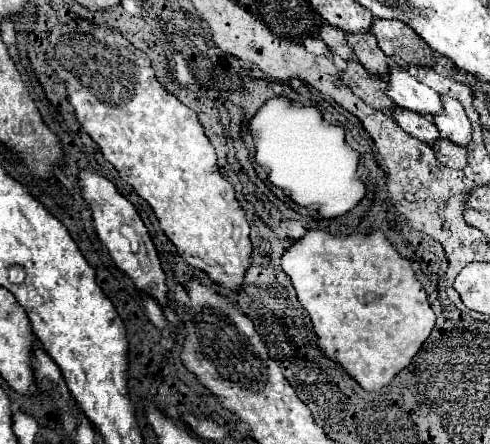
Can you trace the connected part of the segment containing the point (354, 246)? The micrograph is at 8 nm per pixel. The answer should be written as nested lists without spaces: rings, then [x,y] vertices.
[[[310,230],[284,252],[282,270],[290,276],[298,300],[310,314],[320,352],[340,364],[364,390],[374,392],[388,386],[396,374],[410,366],[434,328],[434,312],[410,262],[394,250],[380,230],[368,236],[332,236],[328,232]]]

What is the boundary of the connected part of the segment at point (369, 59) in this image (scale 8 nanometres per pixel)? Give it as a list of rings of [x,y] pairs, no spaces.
[[[346,32],[346,40],[366,70],[372,70],[378,76],[386,76],[386,56],[378,48],[376,38],[370,32]]]

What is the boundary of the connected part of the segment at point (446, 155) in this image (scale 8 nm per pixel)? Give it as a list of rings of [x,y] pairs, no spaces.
[[[438,138],[434,144],[430,144],[434,154],[436,154],[436,160],[442,164],[442,166],[448,166],[448,168],[462,168],[464,162],[466,162],[466,150],[446,138]]]

